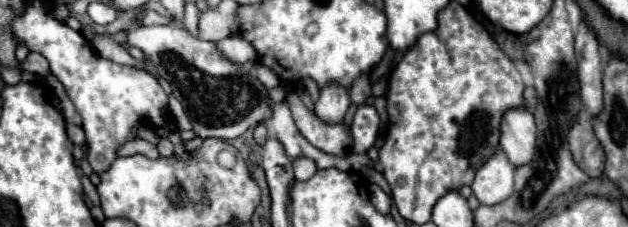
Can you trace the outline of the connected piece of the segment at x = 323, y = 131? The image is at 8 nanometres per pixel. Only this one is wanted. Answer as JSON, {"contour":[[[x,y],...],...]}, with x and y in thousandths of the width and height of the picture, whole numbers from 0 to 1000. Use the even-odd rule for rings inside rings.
{"contour":[[[468,401],[459,410],[455,454],[459,454],[462,489],[465,489],[465,515],[468,515],[468,542],[471,542],[475,577],[500,648],[506,648],[506,656],[513,656],[519,674],[529,674],[529,683],[551,683],[551,674],[557,674],[561,604],[551,586],[545,542],[538,542],[538,551],[513,542],[503,507],[497,507],[484,471],[481,436]]]}

